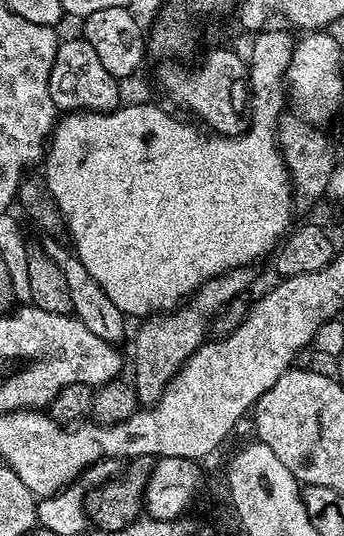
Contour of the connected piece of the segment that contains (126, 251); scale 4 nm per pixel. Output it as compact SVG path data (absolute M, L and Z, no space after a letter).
M275 25L267 26L265 29L257 32L253 36L254 44L250 47L250 59L248 55L248 122L246 125L246 131L242 135L219 135L217 133L207 133L205 130L197 131L190 123L181 123L174 115L169 115L162 107L153 107L150 103L130 103L125 105L119 105L114 108L113 111L72 111L63 114L61 118L55 122L54 130L50 132L50 138L48 140L48 146L44 152L44 164L46 163L46 169L44 168L44 176L48 189L51 191L52 197L55 199L56 205L60 209L60 213L63 214L66 220L66 230L68 232L68 239L74 242L72 244L72 251L77 255L80 262L83 263L84 268L88 269L88 273L91 274L92 280L96 281L100 285L100 289L104 291L113 305L116 305L117 309L122 311L122 314L127 317L133 317L133 315L140 315L139 317L149 316L151 313L167 313L175 310L183 302L184 297L190 297L197 292L198 288L203 287L209 279L214 278L215 275L225 275L227 271L236 269L237 267L249 267L257 264L257 259L262 259L266 254L269 256L271 252L279 246L280 240L291 230L292 222L290 223L290 202L295 202L296 196L292 190L292 184L290 181L290 170L286 168L286 162L282 156L282 148L278 146L278 137L276 134L276 128L280 122L280 118L283 116L284 110L282 106L287 106L288 103L288 84L286 82L286 71L290 67L292 61L292 53L294 52L294 44L296 42L295 36L290 36L289 30L281 31L280 28L274 27Z

